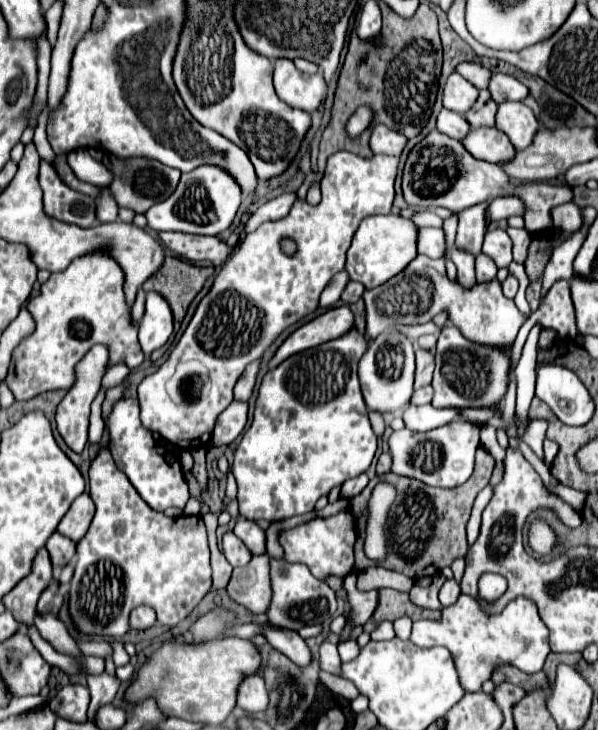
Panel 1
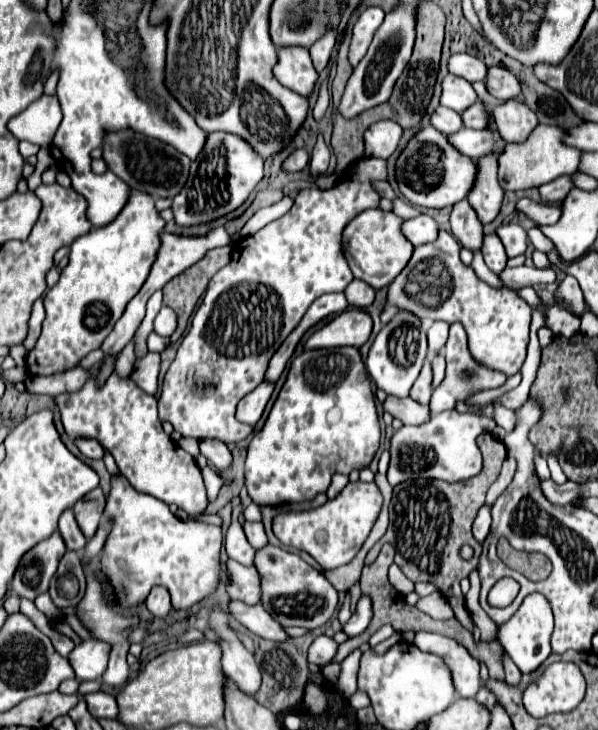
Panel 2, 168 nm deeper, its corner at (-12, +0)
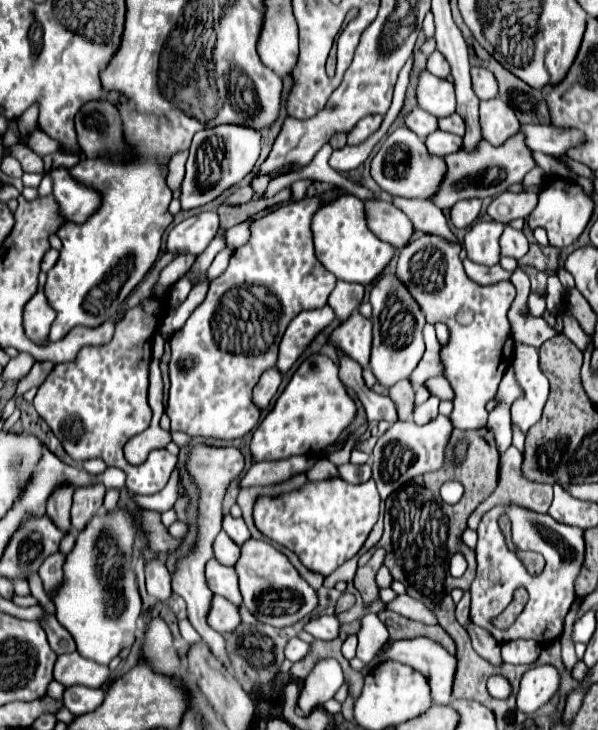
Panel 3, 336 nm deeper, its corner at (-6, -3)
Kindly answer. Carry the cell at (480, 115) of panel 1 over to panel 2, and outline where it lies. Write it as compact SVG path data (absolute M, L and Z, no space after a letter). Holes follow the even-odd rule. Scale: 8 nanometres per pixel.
M476 101L474 105L470 105L464 113L462 113L462 121L464 127L470 129L484 129L488 125L488 117L486 117L486 109L480 101Z

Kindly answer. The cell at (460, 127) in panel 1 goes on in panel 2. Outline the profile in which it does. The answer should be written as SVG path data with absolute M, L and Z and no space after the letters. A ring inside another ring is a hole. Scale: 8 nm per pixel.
M438 107L438 109L430 115L430 125L436 127L440 133L450 135L450 133L456 133L456 131L462 127L462 117L460 117L456 111L452 111L452 109Z

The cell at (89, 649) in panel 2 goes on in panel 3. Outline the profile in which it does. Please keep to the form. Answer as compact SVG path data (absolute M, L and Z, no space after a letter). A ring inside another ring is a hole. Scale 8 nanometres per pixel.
M72 652L58 656L58 662L54 666L54 678L64 686L80 684L88 688L100 688L100 684L110 678L110 670L80 656L78 652Z

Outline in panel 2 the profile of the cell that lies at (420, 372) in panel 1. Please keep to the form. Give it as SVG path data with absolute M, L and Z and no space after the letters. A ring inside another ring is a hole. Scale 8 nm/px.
M426 361L422 371L420 371L420 375L418 375L418 379L416 379L416 383L412 385L410 397L414 401L418 401L420 405L428 405L430 403L430 395L432 395L430 383L432 383L432 367L430 367L430 361Z

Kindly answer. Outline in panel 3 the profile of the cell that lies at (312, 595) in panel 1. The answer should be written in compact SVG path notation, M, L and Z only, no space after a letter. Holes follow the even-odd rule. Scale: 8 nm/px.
M250 538L242 546L242 556L236 562L236 572L240 578L240 592L244 606L262 622L276 628L292 626L304 616L310 616L318 608L316 590L298 574L290 560L264 540Z

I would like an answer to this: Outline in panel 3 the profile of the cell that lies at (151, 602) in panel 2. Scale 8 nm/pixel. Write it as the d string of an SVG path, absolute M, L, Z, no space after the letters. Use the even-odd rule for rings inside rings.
M152 560L146 564L146 590L158 602L166 602L172 594L170 572L160 560Z

